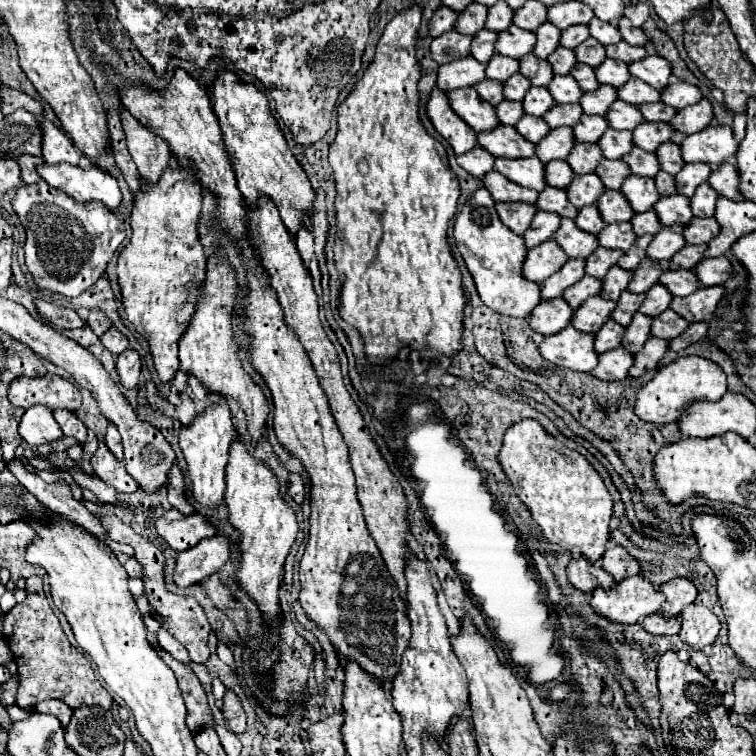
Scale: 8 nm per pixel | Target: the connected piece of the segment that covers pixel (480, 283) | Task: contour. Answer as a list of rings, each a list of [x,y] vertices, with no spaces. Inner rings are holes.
[[[478,188],[462,206],[454,220],[454,242],[470,270],[480,300],[498,314],[528,318],[530,310],[540,302],[538,284],[524,280],[522,262],[526,256],[526,246],[522,246],[522,236],[510,232],[498,218],[494,200],[486,188]]]

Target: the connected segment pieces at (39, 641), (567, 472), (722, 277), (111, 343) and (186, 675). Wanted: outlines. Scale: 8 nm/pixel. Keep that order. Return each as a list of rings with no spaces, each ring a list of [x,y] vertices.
[[[30,576],[26,580],[26,592],[28,592],[26,600],[16,604],[2,620],[4,624],[2,632],[6,636],[6,642],[14,654],[14,662],[18,666],[20,686],[16,694],[16,704],[20,708],[26,708],[30,704],[56,698],[72,708],[80,708],[80,704],[86,704],[86,706],[98,706],[110,710],[112,696],[96,678],[90,660],[68,642],[56,614],[52,612],[46,600],[46,594],[42,590],[42,578]]]
[[[522,420],[506,430],[506,434],[502,438],[502,448],[498,452],[498,462],[500,462],[508,482],[514,486],[518,498],[530,510],[532,518],[536,520],[536,524],[540,526],[540,530],[548,542],[560,546],[562,550],[576,548],[590,564],[596,564],[602,558],[602,554],[606,550],[606,542],[610,538],[608,524],[610,524],[610,516],[612,516],[612,498],[610,498],[602,478],[598,476],[598,472],[588,464],[588,460],[582,454],[568,450],[562,442],[558,442],[556,438],[546,434],[538,422]]]
[[[724,256],[704,258],[704,262],[698,262],[694,266],[694,274],[702,286],[724,284],[730,274],[730,262]]]
[[[112,328],[100,338],[100,342],[102,342],[104,348],[110,350],[114,356],[122,354],[122,350],[128,348],[128,340],[126,340],[126,336],[124,336],[122,332],[118,332],[118,330],[112,330]]]
[[[150,642],[150,644],[158,652],[158,656],[164,660],[164,664],[178,678],[178,686],[180,686],[180,692],[182,692],[184,702],[186,702],[186,726],[192,732],[192,736],[204,728],[216,728],[212,710],[208,706],[208,700],[206,700],[206,692],[204,692],[200,680],[196,678],[196,674],[186,664],[174,660],[164,648],[160,648],[158,642]]]

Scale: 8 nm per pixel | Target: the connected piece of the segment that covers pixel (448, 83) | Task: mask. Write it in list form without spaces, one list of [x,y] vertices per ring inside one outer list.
[[[470,56],[454,60],[450,64],[442,64],[438,68],[438,88],[452,90],[452,88],[466,88],[474,86],[474,82],[484,80],[486,66],[480,62],[474,62]]]

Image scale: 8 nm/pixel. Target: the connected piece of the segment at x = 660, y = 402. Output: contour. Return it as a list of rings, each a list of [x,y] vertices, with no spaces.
[[[682,356],[666,366],[660,366],[654,378],[642,386],[636,394],[634,414],[650,424],[668,424],[676,422],[678,414],[682,414],[682,408],[690,406],[690,402],[696,400],[718,400],[726,394],[726,374],[722,368],[706,358],[700,356]]]

